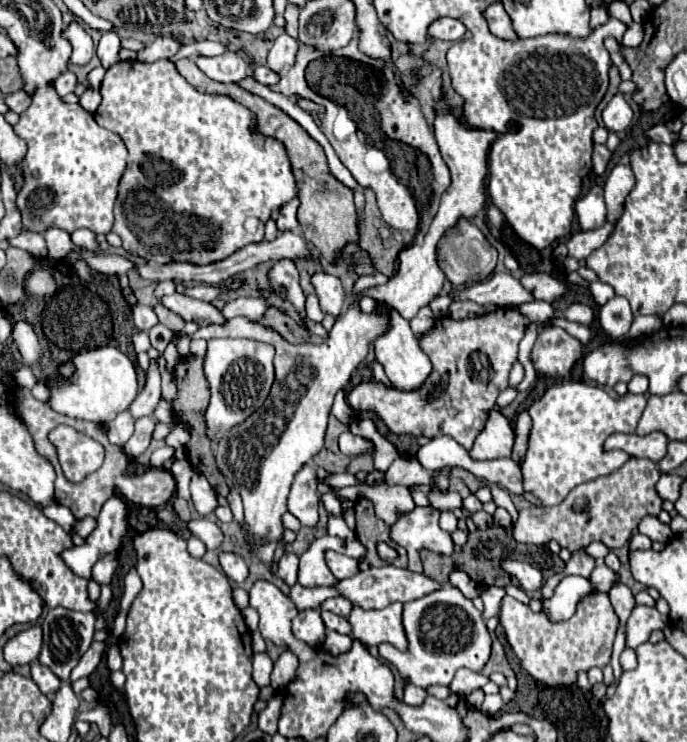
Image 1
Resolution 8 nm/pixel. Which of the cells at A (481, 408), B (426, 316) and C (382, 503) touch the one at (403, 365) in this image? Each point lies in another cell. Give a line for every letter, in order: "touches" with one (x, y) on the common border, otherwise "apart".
A: touches (429, 373)
B: touches (412, 331)
C: apart

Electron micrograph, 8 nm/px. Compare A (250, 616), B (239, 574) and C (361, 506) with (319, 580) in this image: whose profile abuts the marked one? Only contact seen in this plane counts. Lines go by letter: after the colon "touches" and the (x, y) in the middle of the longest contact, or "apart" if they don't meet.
A: apart
B: apart
C: touches (364, 547)

